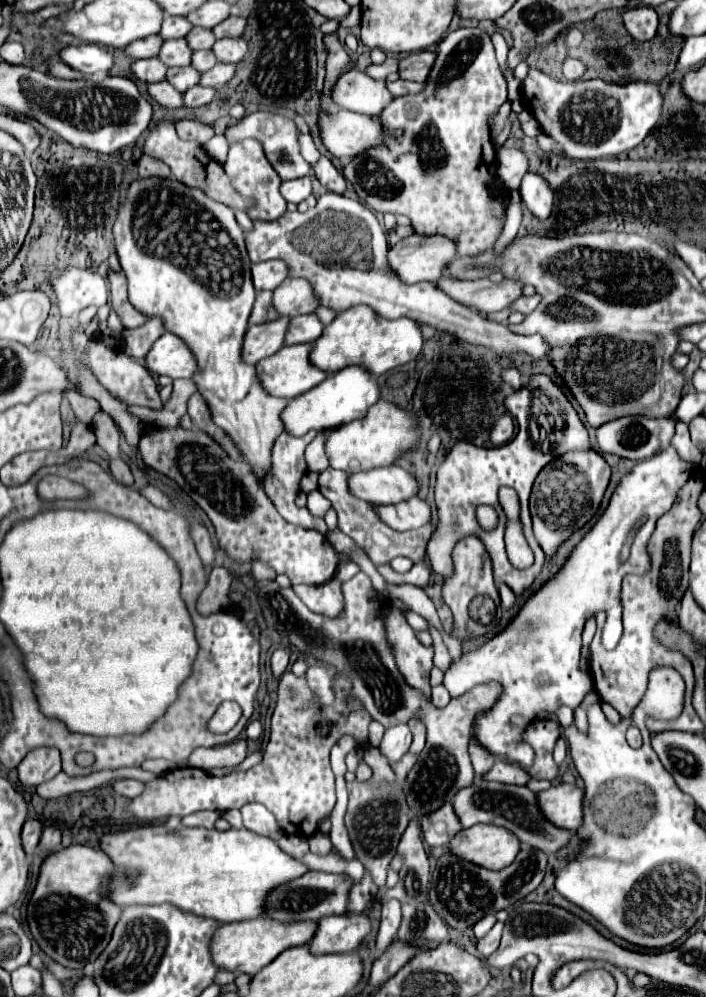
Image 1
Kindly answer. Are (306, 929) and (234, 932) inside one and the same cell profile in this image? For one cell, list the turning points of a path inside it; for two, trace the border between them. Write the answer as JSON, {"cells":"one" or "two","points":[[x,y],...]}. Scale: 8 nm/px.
{"cells":"one","points":[[267,951]]}

